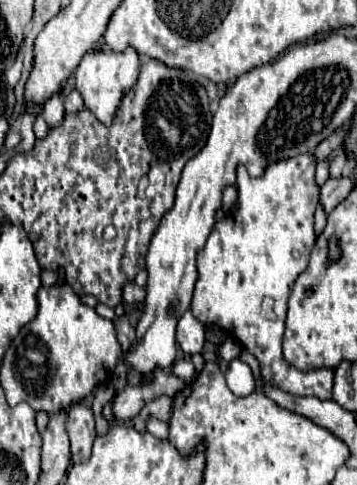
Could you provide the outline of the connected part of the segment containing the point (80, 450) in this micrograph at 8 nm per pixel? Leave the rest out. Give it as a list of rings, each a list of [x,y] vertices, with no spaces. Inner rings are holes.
[[[75,402],[67,410],[67,432],[71,438],[71,454],[75,462],[85,462],[91,456],[95,434],[95,416],[87,402]]]

